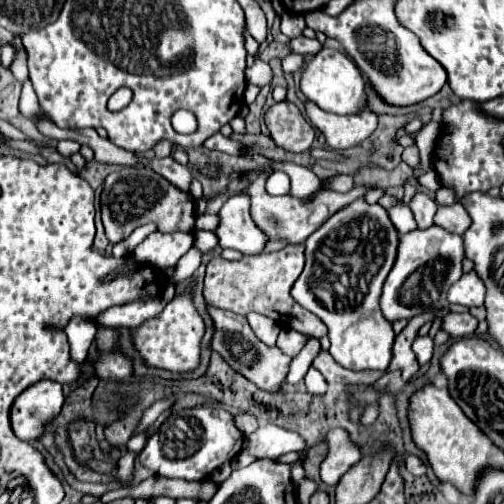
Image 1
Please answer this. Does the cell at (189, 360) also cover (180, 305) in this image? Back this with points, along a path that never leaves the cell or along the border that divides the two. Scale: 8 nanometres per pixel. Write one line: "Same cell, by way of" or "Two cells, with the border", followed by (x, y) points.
Same cell, by way of (177, 346)

